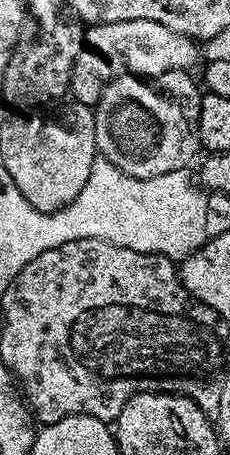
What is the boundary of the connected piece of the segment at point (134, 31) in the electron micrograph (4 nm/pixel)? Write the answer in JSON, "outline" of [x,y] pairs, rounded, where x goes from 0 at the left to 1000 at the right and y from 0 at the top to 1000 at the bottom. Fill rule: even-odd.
{"outline":[[[630,44],[387,53],[374,62],[374,97],[396,112],[443,119],[443,127],[461,127],[461,136],[478,136],[478,145],[509,160],[613,171],[691,171],[726,158],[817,158],[878,132],[857,90],[687,48]]]}

